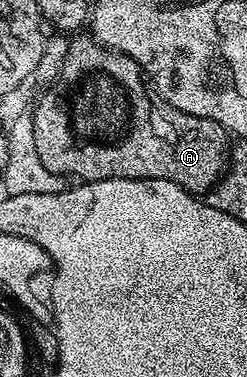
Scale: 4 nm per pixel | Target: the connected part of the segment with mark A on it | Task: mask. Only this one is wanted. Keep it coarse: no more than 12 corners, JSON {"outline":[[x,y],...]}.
{"outline":[[81,33],[32,110],[62,177],[204,196],[231,135]]}

